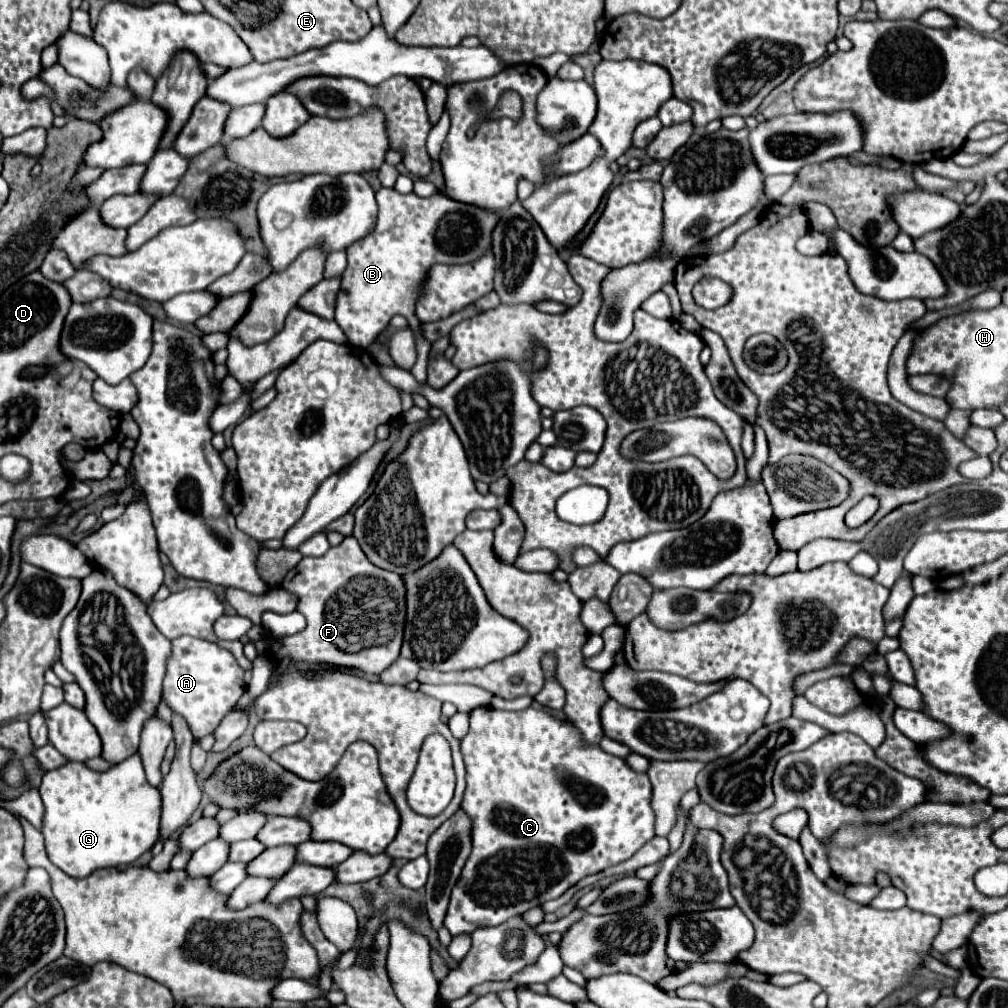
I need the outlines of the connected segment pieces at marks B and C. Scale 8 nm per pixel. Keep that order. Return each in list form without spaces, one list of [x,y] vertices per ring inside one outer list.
[[[381,187],[377,193],[377,203],[379,203],[379,219],[377,227],[373,233],[369,233],[363,241],[357,241],[347,249],[347,269],[341,277],[341,291],[337,297],[337,307],[335,307],[335,321],[347,335],[349,343],[361,349],[367,349],[375,337],[389,325],[393,315],[403,315],[407,317],[409,325],[413,327],[415,341],[417,343],[417,361],[411,372],[415,379],[421,383],[426,383],[427,364],[431,344],[421,335],[421,323],[415,319],[415,305],[419,297],[423,295],[423,287],[429,275],[429,269],[437,263],[445,265],[463,265],[471,263],[485,253],[491,251],[491,233],[495,225],[499,223],[499,215],[487,209],[481,209],[477,205],[467,205],[461,201],[455,201],[447,197],[445,193],[437,191],[431,197],[419,197],[415,193],[397,193],[395,189]]]
[[[479,707],[479,709],[471,711],[471,729],[461,739],[461,753],[463,753],[463,761],[465,761],[465,769],[467,769],[467,789],[465,789],[461,809],[471,819],[473,849],[471,849],[471,855],[463,867],[463,873],[461,873],[457,885],[453,887],[451,903],[449,903],[449,909],[445,915],[445,927],[449,929],[451,935],[461,935],[461,933],[471,935],[475,929],[501,925],[509,917],[515,917],[533,907],[539,907],[543,901],[557,899],[583,877],[599,873],[611,865],[617,865],[617,863],[629,859],[649,839],[655,837],[655,811],[651,807],[651,783],[649,783],[647,775],[635,773],[633,769],[629,769],[629,765],[623,759],[601,751],[599,745],[585,745],[571,723],[555,719],[545,711],[527,707],[523,711],[511,713],[511,711],[499,711],[493,707]]]

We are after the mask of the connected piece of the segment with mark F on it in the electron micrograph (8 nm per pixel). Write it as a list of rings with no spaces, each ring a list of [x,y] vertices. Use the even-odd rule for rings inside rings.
[[[345,537],[337,547],[331,547],[323,557],[303,557],[283,579],[283,589],[295,593],[297,611],[307,619],[307,627],[295,635],[285,635],[279,639],[267,639],[267,657],[271,661],[283,661],[285,657],[305,663],[315,669],[359,669],[363,673],[379,675],[397,657],[403,641],[405,625],[405,587],[397,573],[379,569],[367,561],[361,553],[355,537]]]

